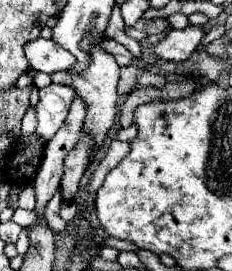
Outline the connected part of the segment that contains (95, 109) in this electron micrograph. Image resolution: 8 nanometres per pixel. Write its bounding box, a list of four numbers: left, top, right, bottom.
[54,31,120,159]

